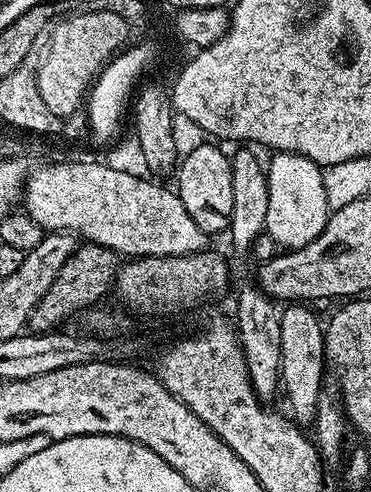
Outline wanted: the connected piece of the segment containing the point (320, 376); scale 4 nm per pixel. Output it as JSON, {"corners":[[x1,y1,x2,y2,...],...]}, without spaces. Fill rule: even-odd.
{"corners":[[292,302,279,313,281,320,281,372,283,393,288,394,291,419,300,426,310,426,316,421,318,398,326,387,326,357,324,355,325,325,304,302]]}

